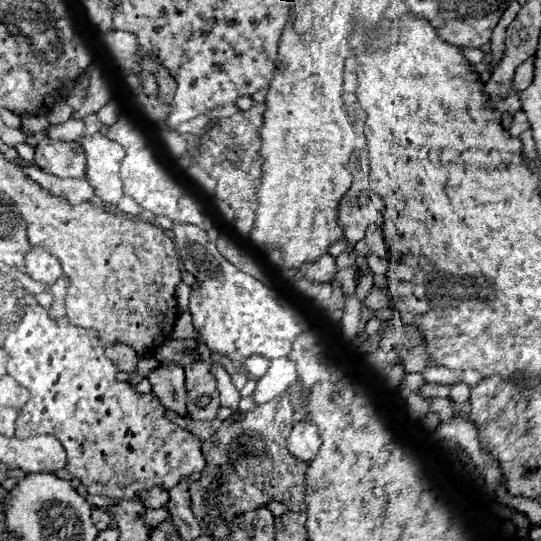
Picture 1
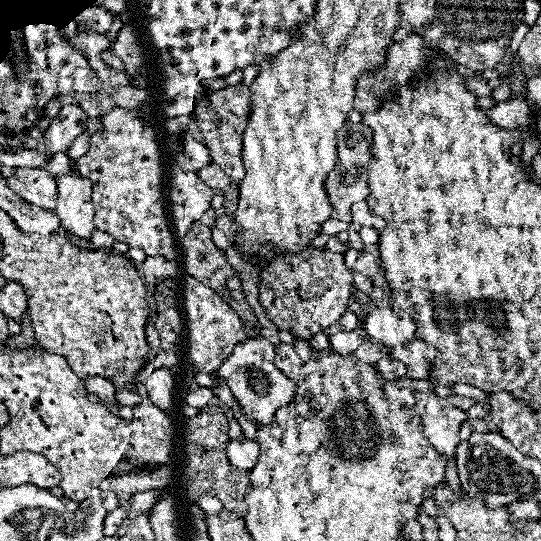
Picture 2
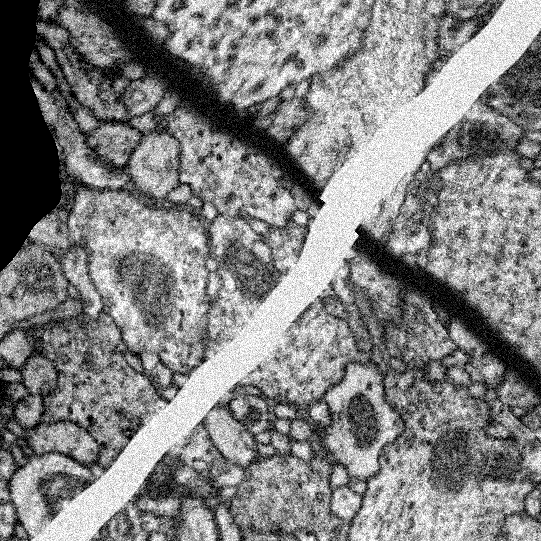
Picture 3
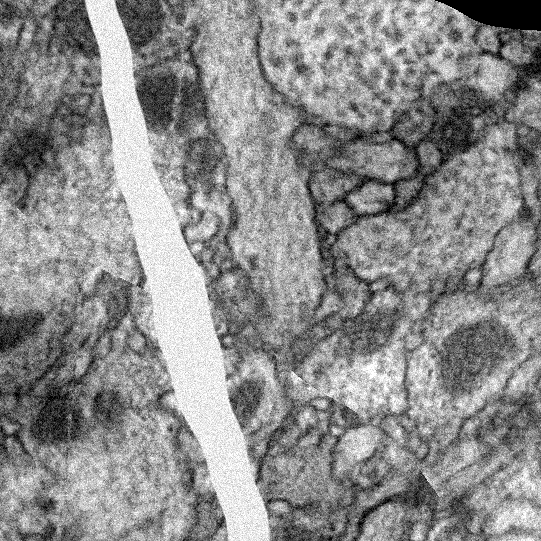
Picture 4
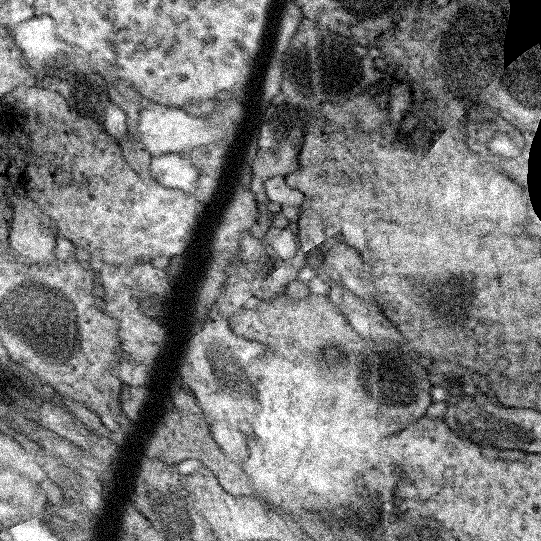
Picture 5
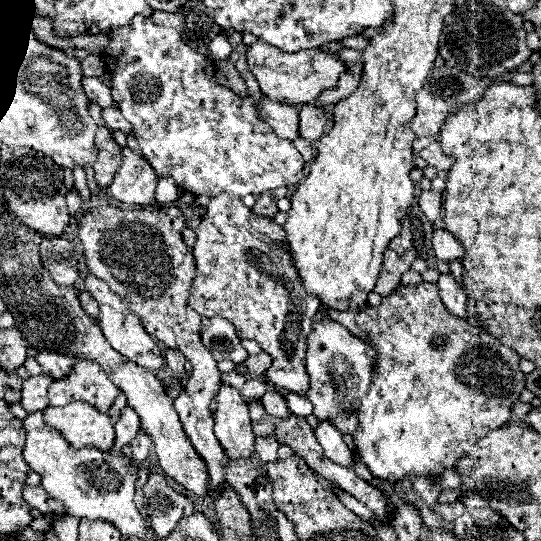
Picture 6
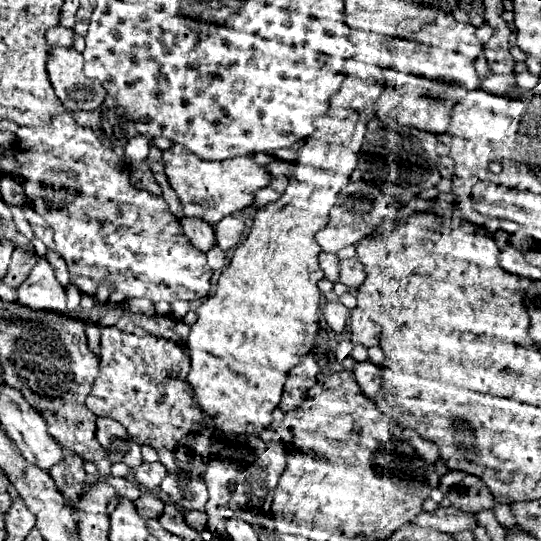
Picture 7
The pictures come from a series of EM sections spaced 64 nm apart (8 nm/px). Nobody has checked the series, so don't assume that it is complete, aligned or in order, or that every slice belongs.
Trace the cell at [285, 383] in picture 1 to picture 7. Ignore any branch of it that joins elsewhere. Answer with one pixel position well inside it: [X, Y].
[151, 475]

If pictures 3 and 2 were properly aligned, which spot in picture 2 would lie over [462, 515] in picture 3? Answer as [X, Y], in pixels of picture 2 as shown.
[377, 476]

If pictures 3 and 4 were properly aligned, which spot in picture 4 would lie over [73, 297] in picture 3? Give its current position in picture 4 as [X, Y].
[538, 381]

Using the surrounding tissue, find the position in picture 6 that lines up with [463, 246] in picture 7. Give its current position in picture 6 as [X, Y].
[536, 148]

